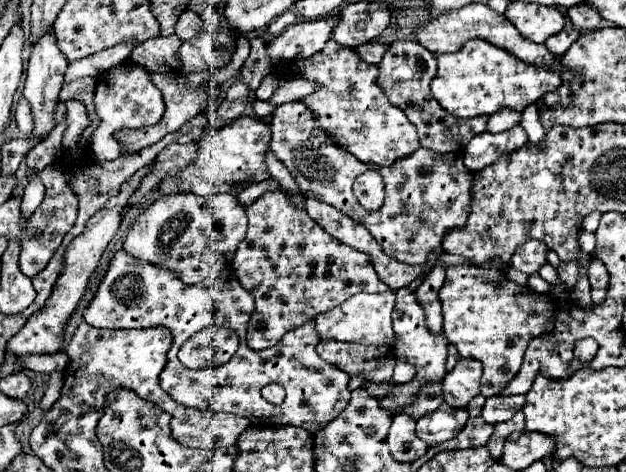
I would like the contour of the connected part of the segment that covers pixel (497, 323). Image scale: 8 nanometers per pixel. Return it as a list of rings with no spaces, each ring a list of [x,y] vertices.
[[[448,266],[446,268],[446,282],[440,290],[442,300],[442,312],[444,312],[444,336],[454,344],[462,358],[476,358],[484,366],[482,376],[482,396],[498,396],[504,386],[510,384],[510,380],[518,374],[524,350],[528,342],[552,328],[554,318],[554,302],[546,294],[538,294],[530,290],[528,286],[518,286],[506,278],[500,270],[484,270],[478,266]]]

